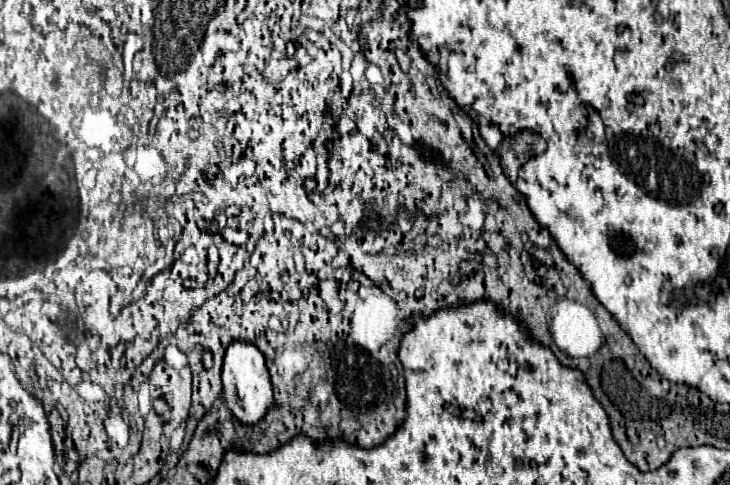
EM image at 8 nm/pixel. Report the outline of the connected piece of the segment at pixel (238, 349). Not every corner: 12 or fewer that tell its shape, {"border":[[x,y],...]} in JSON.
{"border":[[254,343],[228,345],[224,401],[252,425],[272,397],[266,359]]}

